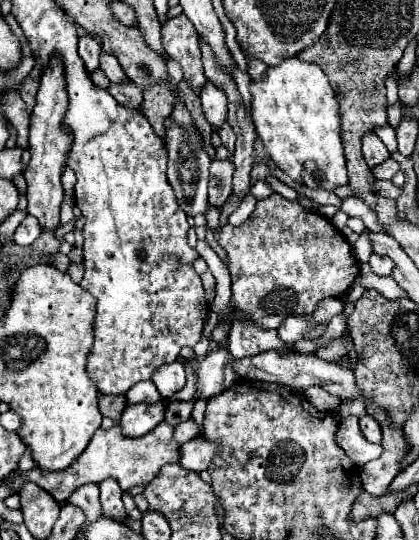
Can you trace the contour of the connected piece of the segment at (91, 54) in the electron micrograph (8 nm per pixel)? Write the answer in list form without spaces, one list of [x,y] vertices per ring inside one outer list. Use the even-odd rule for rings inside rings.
[[[81,37],[79,39],[79,55],[85,63],[87,73],[93,73],[95,69],[99,69],[99,55],[101,55],[101,45],[91,37]]]

